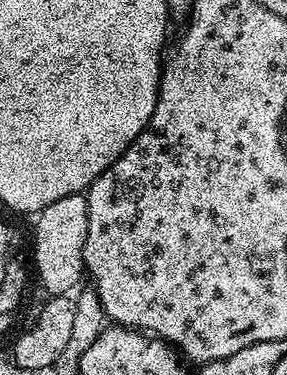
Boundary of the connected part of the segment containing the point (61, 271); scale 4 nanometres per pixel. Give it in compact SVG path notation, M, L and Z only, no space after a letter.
M85 193L64 196L64 200L56 200L56 204L48 204L43 210L37 211L34 220L33 273L34 270L38 273L47 295L69 295L79 285L77 282L84 278L86 268L84 244L88 240L88 204Z

